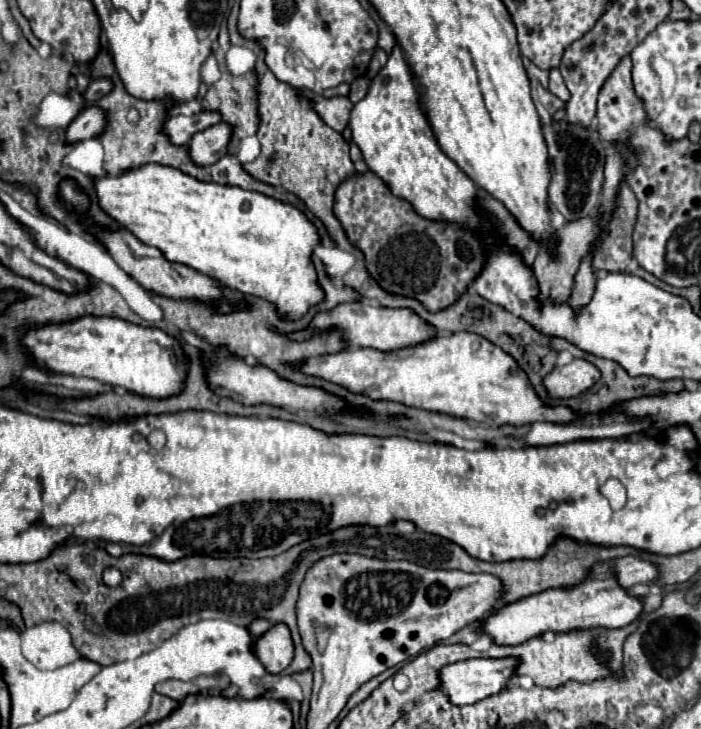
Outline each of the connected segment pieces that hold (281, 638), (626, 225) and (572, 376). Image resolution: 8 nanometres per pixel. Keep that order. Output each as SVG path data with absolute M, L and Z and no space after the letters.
M285 624L271 626L267 634L253 642L253 648L269 674L281 674L293 660L293 642Z
M623 184L617 212L613 222L609 224L609 234L599 244L599 250L595 254L595 268L601 272L619 272L625 270L627 264L633 258L633 228L639 212L639 202L635 192L627 184Z
M573 360L567 366L555 368L543 378L547 396L557 398L575 398L599 380L599 370L587 360Z

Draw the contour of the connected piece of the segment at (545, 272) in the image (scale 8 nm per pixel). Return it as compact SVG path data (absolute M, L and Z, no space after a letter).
M597 216L583 218L583 220L577 220L577 222L569 222L563 230L557 230L559 244L555 246L555 256L547 254L547 246L539 250L539 256L533 262L533 276L535 276L537 286L539 286L539 294L537 294L535 300L539 300L539 304L545 304L547 300L553 302L553 304L567 302L569 292L571 292L571 284L573 284L573 276L575 276L575 272L579 268L579 262L587 254L589 244L597 236L595 220L597 220Z

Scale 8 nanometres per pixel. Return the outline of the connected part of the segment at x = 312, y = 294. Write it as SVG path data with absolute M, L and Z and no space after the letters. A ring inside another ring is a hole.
M145 164L117 176L101 176L95 178L93 186L101 210L143 244L159 248L169 262L195 268L197 272L221 282L225 288L239 290L241 294L271 300L277 304L279 314L289 320L297 320L309 310L309 306L323 300L323 292L315 282L317 276L311 264L311 250L319 244L319 236L315 226L293 206L281 204L257 192L241 190L237 186L199 182L161 164Z

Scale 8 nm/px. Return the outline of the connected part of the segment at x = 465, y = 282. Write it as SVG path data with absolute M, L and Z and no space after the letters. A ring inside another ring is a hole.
M371 170L351 174L339 184L339 188L335 190L333 214L341 222L349 242L363 252L365 268L369 276L385 292L397 294L397 296L411 296L419 300L429 312L441 312L443 308L449 308L451 304L455 304L455 300L463 296L463 292L467 292L467 288L479 278L479 272L483 272L487 264L487 246L479 230L465 228L459 222L427 220L419 216L407 200L397 198L391 192L391 188ZM447 228L451 228L453 236L445 234Z

